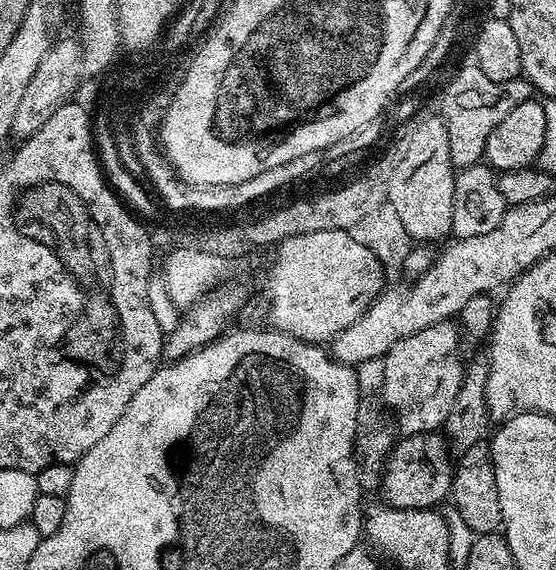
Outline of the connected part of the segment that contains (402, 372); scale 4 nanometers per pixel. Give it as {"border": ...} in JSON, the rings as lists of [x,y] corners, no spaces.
{"border":[[[452,320],[422,328],[422,332],[406,336],[406,340],[398,340],[398,344],[384,354],[380,394],[404,434],[431,434],[443,427],[454,396],[464,382],[466,362],[460,359],[460,354],[461,335]]]}

